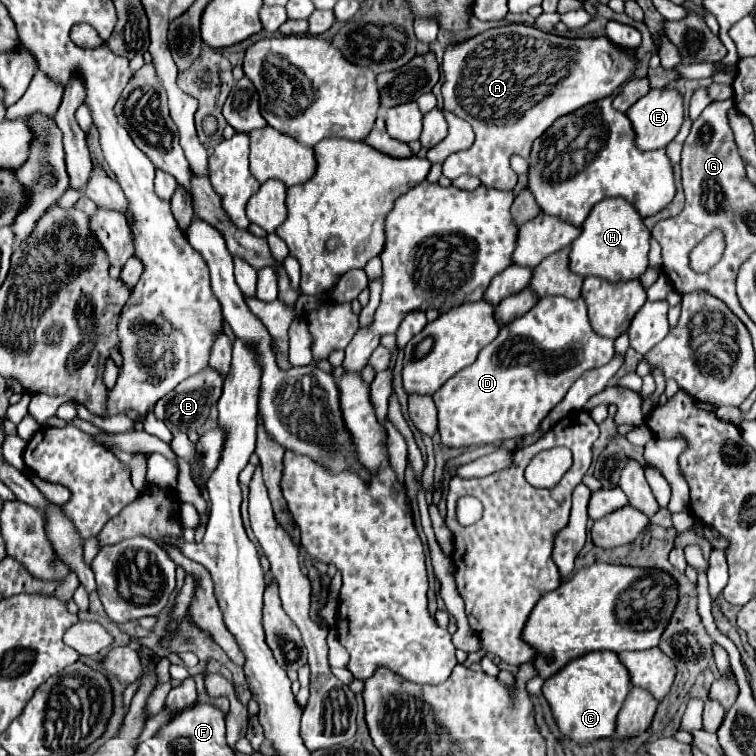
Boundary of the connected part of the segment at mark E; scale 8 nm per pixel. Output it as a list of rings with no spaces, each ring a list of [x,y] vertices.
[[[652,89],[648,95],[638,99],[630,111],[626,113],[634,127],[634,143],[640,151],[652,151],[652,149],[664,149],[680,131],[680,125],[684,121],[684,107],[682,97],[676,89]]]

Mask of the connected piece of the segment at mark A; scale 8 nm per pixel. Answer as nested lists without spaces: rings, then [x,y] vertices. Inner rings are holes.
[[[504,25],[482,35],[476,35],[460,45],[452,45],[444,53],[442,71],[442,97],[444,109],[468,121],[476,133],[470,149],[448,155],[442,169],[448,179],[460,175],[474,175],[486,187],[512,189],[516,185],[516,173],[510,169],[510,155],[518,153],[528,157],[532,141],[540,137],[558,117],[568,115],[592,101],[610,97],[624,81],[628,81],[636,71],[636,51],[626,51],[612,45],[606,35],[590,39],[564,39],[554,33],[544,33],[528,25]]]

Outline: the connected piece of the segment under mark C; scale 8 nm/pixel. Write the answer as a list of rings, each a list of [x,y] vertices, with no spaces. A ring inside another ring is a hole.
[[[594,651],[578,659],[572,659],[558,673],[548,677],[542,685],[542,693],[550,703],[552,715],[562,735],[570,737],[578,745],[612,737],[616,729],[616,715],[630,691],[630,677],[626,667],[612,651]]]

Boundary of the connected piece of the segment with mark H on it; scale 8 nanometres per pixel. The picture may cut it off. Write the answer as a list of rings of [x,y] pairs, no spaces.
[[[620,197],[604,199],[590,211],[582,223],[580,237],[572,243],[570,271],[582,277],[600,277],[610,283],[638,279],[648,267],[648,249],[650,231],[644,227],[638,211]]]

